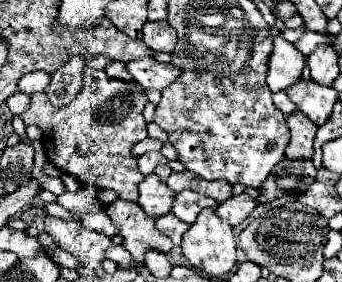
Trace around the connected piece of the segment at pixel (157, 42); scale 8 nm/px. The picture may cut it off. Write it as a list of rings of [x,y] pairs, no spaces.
[[[147,21],[143,25],[143,41],[153,51],[173,51],[177,43],[177,33],[167,21]]]

